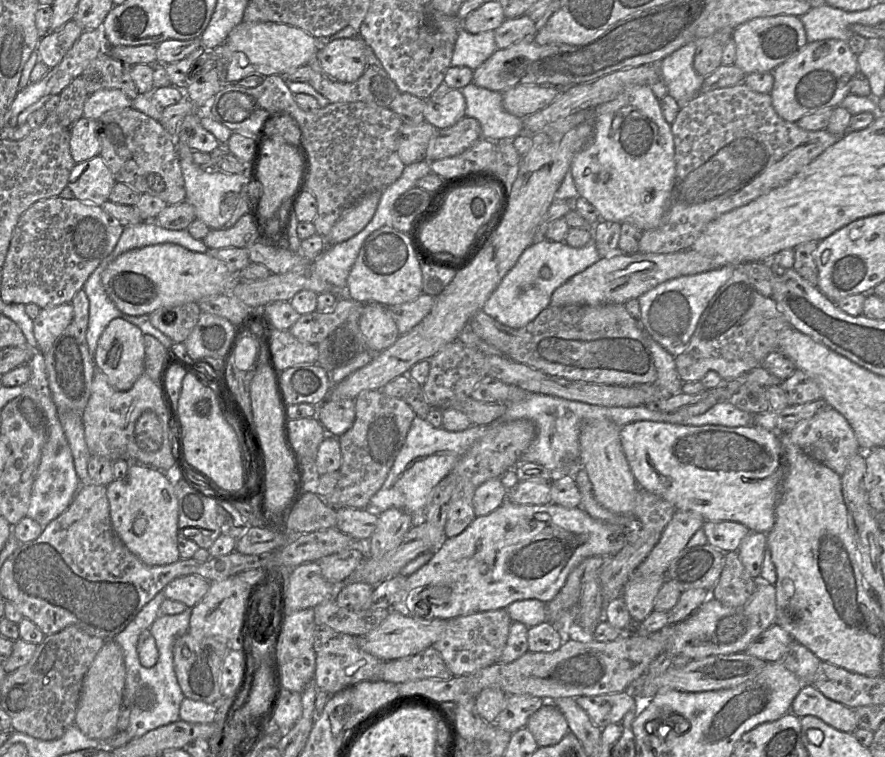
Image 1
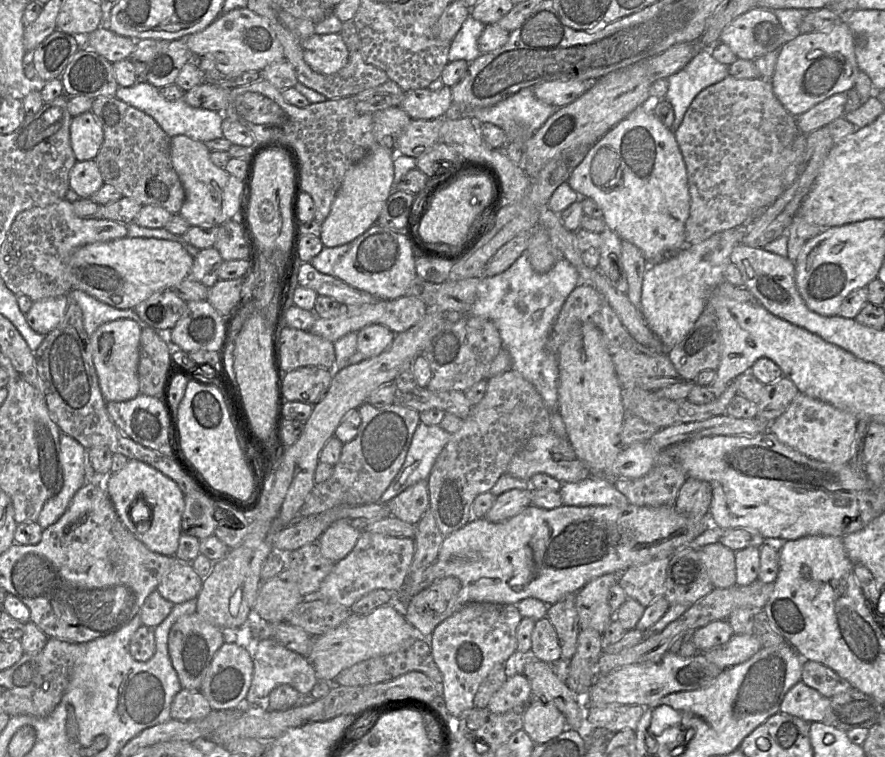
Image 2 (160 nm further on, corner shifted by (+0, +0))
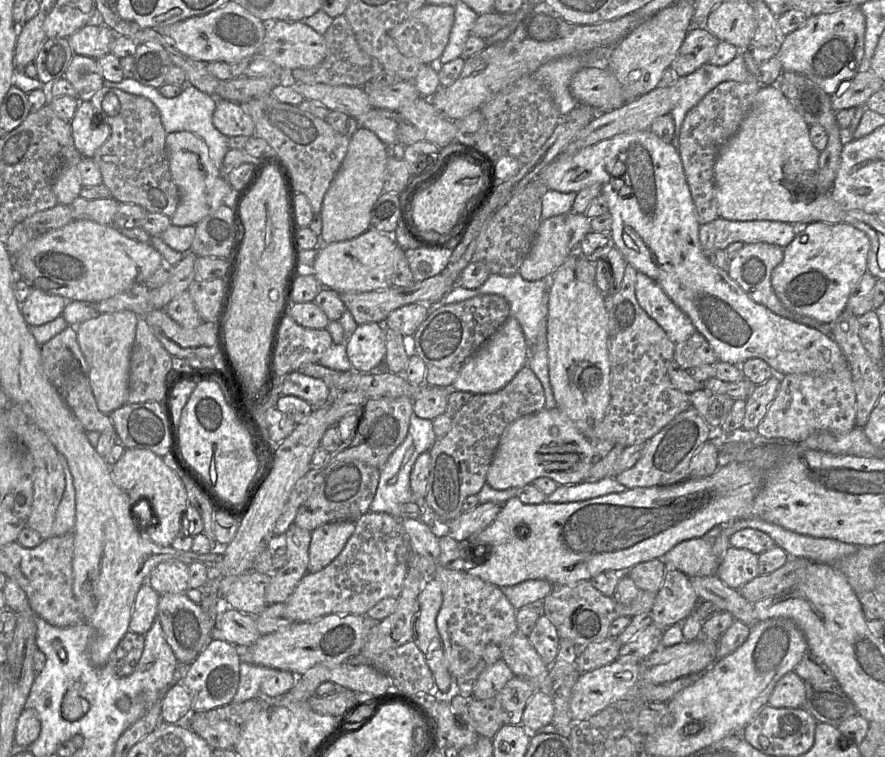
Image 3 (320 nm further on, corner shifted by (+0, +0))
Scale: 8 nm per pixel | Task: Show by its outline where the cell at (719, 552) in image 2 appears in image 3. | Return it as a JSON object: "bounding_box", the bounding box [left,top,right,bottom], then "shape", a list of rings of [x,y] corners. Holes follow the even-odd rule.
{"bounding_box":[660,538,719,577],"shape":[[[702,538],[686,540],[670,549],[660,560],[667,570],[677,569],[688,577],[713,576],[719,560],[713,554],[712,545]]]}

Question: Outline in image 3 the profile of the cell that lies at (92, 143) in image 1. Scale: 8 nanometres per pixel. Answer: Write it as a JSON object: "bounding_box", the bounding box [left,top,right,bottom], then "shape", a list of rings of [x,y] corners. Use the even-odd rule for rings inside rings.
{"bounding_box":[70,99,111,158],"shape":[[[89,99],[80,100],[70,127],[74,145],[82,157],[93,158],[111,134],[111,127],[99,119]]]}

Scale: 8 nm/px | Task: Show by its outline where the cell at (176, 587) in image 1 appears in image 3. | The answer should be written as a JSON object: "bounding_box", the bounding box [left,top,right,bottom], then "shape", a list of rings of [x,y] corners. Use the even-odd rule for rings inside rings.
{"bounding_box":[146,560,189,595],"shape":[[[178,560],[161,562],[146,583],[159,595],[184,593],[189,588],[189,565]]]}

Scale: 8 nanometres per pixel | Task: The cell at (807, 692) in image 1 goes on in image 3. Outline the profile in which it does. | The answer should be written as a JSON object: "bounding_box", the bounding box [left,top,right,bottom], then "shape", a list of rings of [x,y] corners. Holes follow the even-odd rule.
{"bounding_box":[768,671,805,708],"shape":[[[791,671],[778,680],[769,697],[768,705],[775,708],[801,708],[805,700],[805,682]]]}

